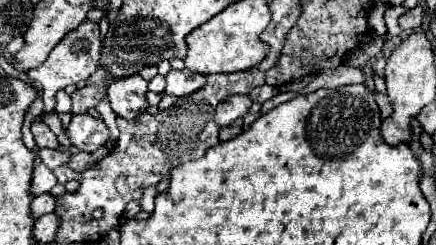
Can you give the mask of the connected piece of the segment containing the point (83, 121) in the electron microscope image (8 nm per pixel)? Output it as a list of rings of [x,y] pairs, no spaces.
[[[74,115],[68,125],[68,135],[74,147],[78,147],[84,153],[94,153],[98,147],[102,147],[110,135],[104,121],[98,121],[94,117],[86,115]]]

